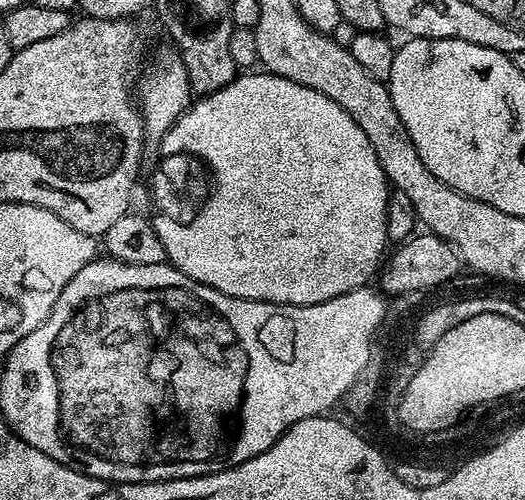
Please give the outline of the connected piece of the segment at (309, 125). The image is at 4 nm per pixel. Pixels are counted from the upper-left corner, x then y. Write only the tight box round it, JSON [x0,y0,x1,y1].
[152,72,391,306]

